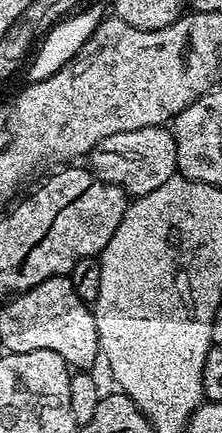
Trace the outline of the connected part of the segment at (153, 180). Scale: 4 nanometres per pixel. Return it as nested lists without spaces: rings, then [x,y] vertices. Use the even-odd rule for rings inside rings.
[[[163,125],[132,129],[128,133],[112,133],[112,137],[104,137],[104,141],[100,141],[100,145],[90,152],[88,167],[95,180],[116,185],[127,196],[152,193],[152,189],[160,189],[164,181],[175,178],[178,171],[173,130]]]

